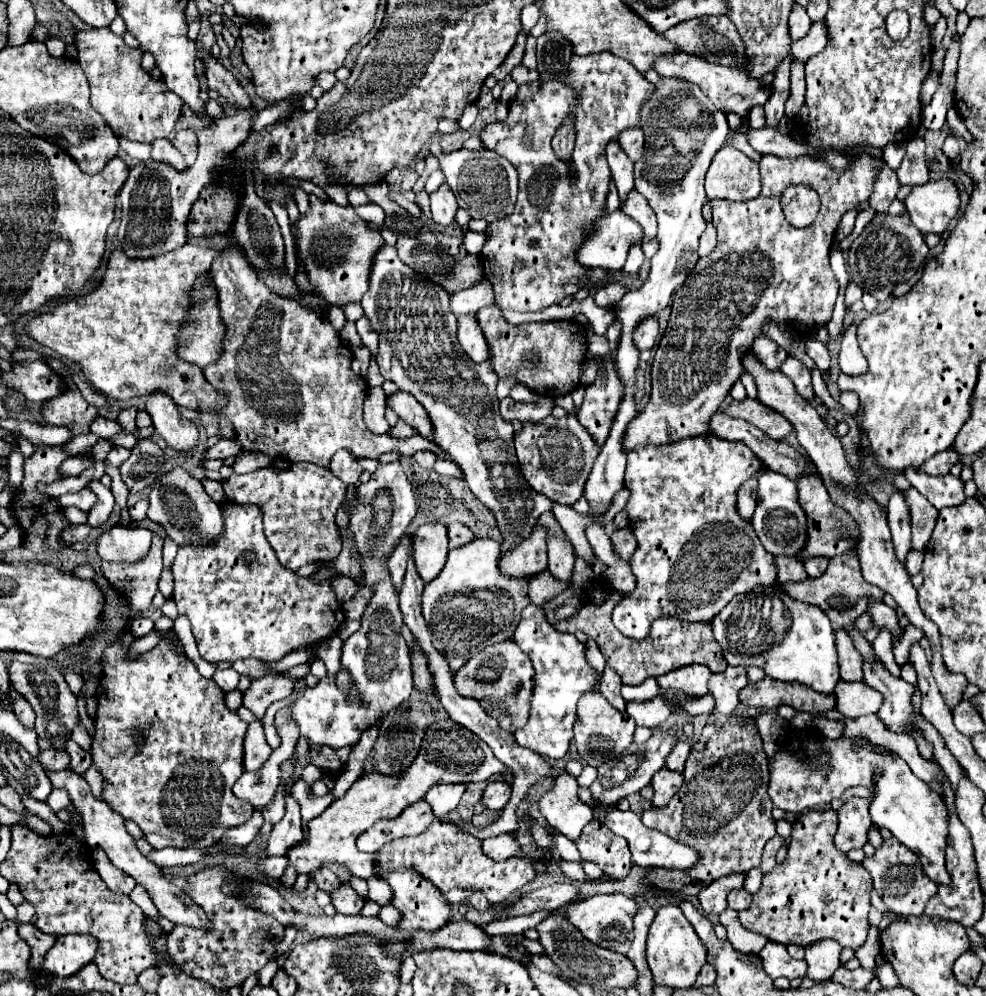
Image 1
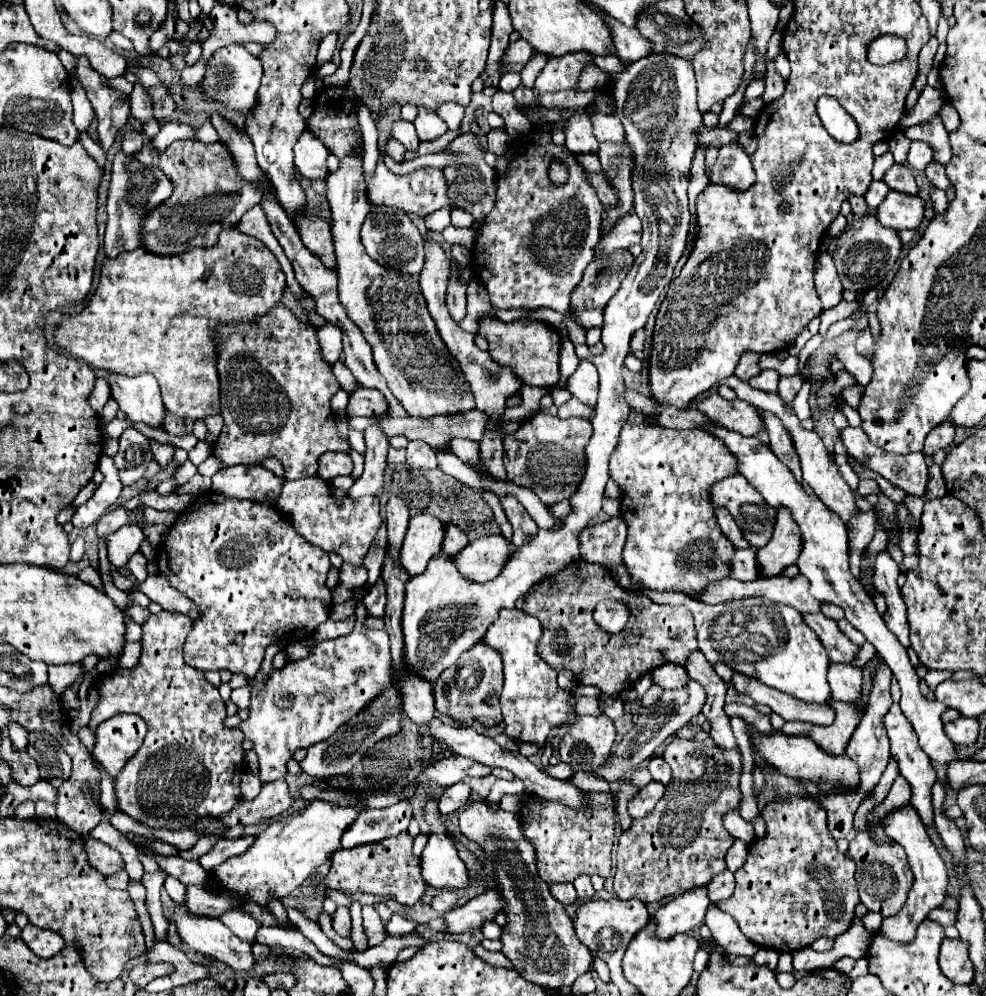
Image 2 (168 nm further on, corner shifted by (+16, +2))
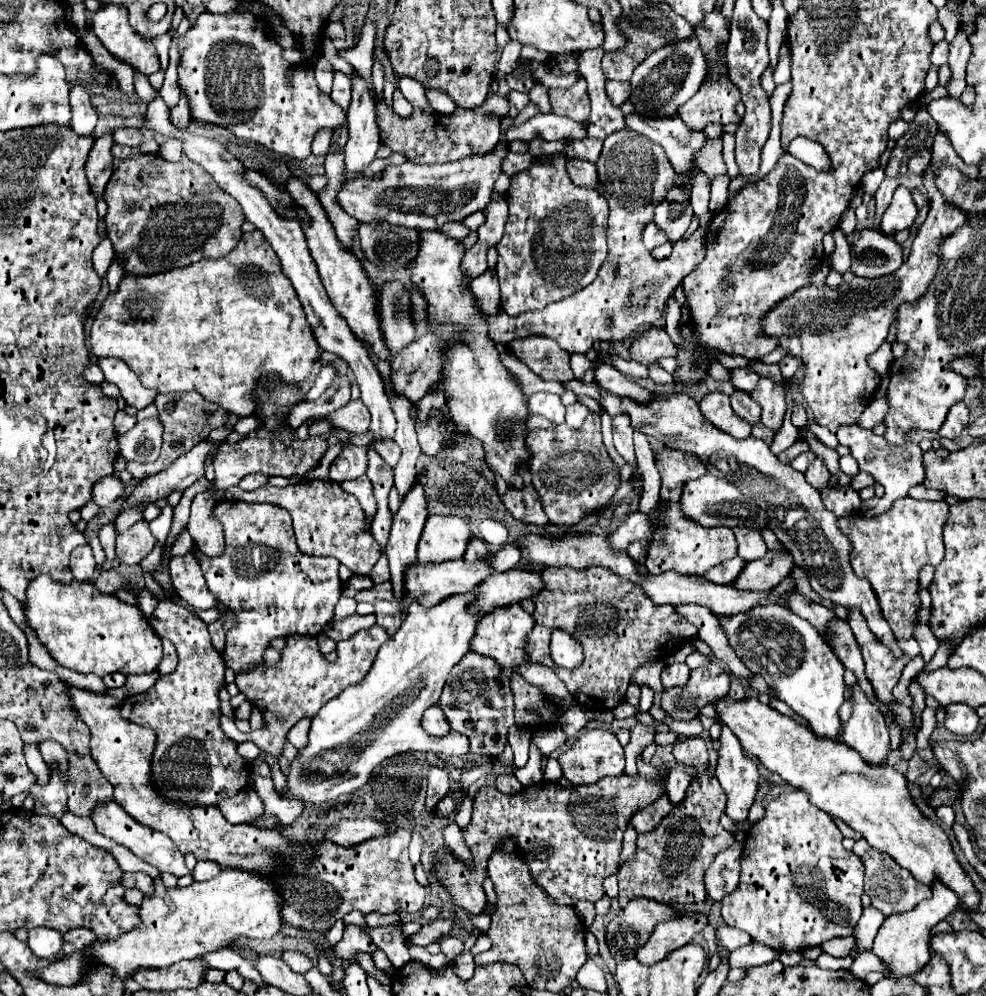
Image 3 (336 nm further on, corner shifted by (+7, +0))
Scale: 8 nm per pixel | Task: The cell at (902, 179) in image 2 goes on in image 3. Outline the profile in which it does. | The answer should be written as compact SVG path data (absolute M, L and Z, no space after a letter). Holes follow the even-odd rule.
M913 190L913 200L915 200L917 208L919 208L919 216L915 220L915 226L921 226L925 216L927 216L927 212L929 212L929 200L927 200L927 196L921 190Z

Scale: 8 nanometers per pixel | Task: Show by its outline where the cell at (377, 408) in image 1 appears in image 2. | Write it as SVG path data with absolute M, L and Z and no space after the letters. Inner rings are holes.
M350 430L350 434L348 434L348 442L350 442L350 446L352 446L356 452L364 454L364 450L366 450L366 446L364 446L364 432Z

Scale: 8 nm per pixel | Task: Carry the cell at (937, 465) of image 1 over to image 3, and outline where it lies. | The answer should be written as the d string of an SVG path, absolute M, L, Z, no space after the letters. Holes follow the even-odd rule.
M959 402L949 410L949 414L947 414L947 418L939 430L939 436L955 440L961 436L961 432L967 428L967 424L969 424L969 410L963 402Z

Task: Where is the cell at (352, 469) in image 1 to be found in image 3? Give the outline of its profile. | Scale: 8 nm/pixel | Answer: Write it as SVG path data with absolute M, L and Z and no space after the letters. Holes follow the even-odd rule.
M347 446L329 466L329 478L335 482L345 482L365 474L367 470L367 448Z

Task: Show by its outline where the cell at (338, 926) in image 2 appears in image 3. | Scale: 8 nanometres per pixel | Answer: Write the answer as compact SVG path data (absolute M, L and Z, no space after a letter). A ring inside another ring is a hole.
M347 924L342 939L335 945L335 955L349 960L355 959L362 952L372 956L377 949L371 938L359 926Z

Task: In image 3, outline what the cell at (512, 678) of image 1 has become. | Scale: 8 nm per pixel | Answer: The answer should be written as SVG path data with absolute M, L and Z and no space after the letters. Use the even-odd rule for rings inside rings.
M467 652L451 670L439 706L445 712L451 728L469 736L471 752L481 756L495 756L505 748L507 730L515 724L513 696L509 680L503 676L501 666L493 658L481 656L477 652Z

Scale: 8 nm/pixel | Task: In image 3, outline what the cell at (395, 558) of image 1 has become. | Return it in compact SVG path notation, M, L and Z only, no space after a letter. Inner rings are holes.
M375 600L375 618L377 618L377 624L389 634L393 636L393 632L401 626L401 618L403 618L403 612L399 608L397 602L387 602L387 600Z

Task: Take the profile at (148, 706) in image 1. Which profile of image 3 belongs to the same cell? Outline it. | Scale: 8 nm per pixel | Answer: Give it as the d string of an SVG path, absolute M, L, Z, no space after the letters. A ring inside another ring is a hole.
M163 600L157 604L155 612L149 618L149 624L157 632L157 636L167 638L175 644L179 664L171 674L159 676L159 680L155 682L155 686L151 690L147 690L143 694L127 696L121 702L121 716L131 722L145 722L147 726L151 726L155 730L157 742L155 742L155 752L151 758L151 774L153 774L155 790L161 796L165 796L171 802L185 804L185 806L195 806L195 804L201 804L201 806L215 804L217 806L219 800L237 796L251 782L251 770L249 770L245 758L237 752L237 742L227 738L219 724L219 718L221 718L219 690L225 686L225 678L223 678L225 666L221 660L221 654L211 644L207 624L199 616L191 614L187 608L183 608L171 600Z

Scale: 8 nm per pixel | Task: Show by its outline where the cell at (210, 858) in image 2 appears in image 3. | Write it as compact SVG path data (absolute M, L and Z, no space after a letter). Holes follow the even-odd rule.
M199 860L195 870L193 870L193 880L195 882L203 882L203 880L211 880L213 876L217 876L221 872L219 864L213 864L211 860Z

